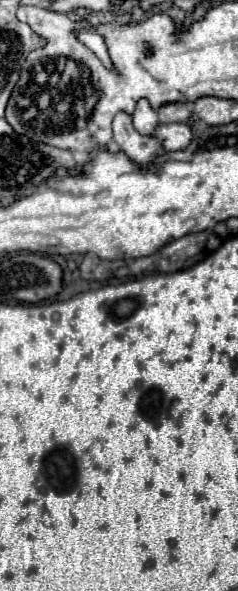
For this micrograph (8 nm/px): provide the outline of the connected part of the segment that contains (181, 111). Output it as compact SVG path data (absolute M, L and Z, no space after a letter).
M168 103L158 109L160 123L186 123L190 113L190 107L184 103Z

